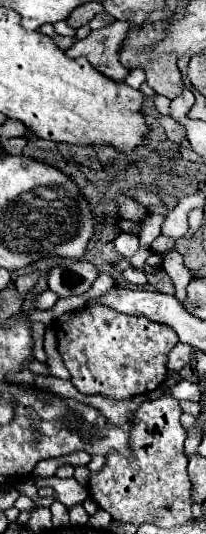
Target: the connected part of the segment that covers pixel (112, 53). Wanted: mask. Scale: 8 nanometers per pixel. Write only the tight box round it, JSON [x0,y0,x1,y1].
[65,20,129,82]

